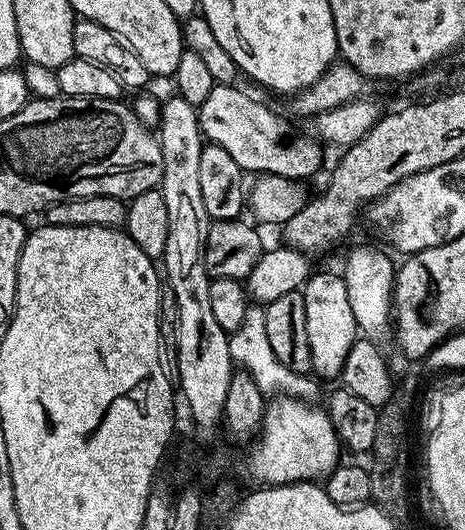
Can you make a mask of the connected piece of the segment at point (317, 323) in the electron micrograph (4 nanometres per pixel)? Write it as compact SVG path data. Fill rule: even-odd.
M314 271L306 280L301 297L303 310L307 310L307 342L311 346L312 371L322 381L336 381L354 340L359 336L355 314L351 314L351 301L347 299L345 277L333 272Z

